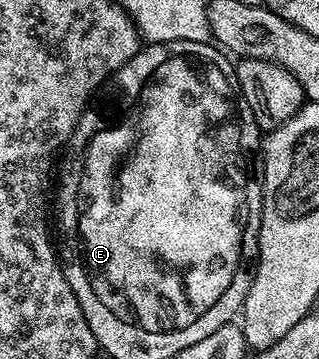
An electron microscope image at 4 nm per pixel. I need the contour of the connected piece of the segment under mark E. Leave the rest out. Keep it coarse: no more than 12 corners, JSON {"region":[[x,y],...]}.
{"region":[[148,44],[59,165],[82,314],[168,334],[251,279],[236,64]]}

